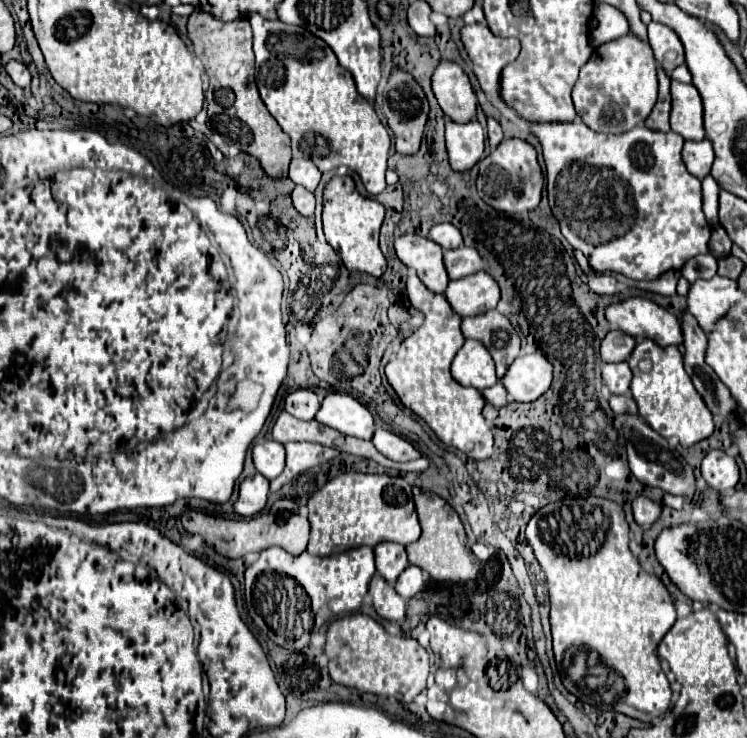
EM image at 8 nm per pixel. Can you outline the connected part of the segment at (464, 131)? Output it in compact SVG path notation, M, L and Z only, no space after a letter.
M446 118L446 146L450 166L458 172L470 170L484 156L484 128L478 120L464 124Z

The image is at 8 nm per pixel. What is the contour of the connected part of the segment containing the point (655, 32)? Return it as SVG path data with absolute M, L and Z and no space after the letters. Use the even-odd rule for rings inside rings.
M650 22L648 24L648 40L650 40L650 46L654 50L658 64L664 68L666 74L670 74L676 66L684 64L684 48L674 30L670 30L664 24ZM668 54L674 54L674 60L670 60Z

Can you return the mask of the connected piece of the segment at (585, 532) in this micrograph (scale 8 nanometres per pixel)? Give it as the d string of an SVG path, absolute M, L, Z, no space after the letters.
M564 498L560 502L552 502L544 508L540 508L528 522L526 526L526 538L528 544L532 546L542 570L546 572L548 578L548 590L558 590L558 594L550 594L550 626L552 626L552 638L554 638L554 658L556 658L556 666L558 672L562 676L562 684L566 686L568 692L572 692L578 700L598 708L598 710L614 710L614 712L622 712L626 716L638 718L642 722L652 722L654 718L662 716L664 712L668 712L670 708L670 698L672 698L672 690L670 690L670 682L666 678L666 674L660 668L660 660L656 656L656 646L660 644L660 640L664 638L664 634L672 628L672 624L676 622L676 608L674 602L666 590L666 586L660 582L660 578L656 578L654 574L646 574L638 560L632 556L630 548L628 548L628 522L624 518L624 510L620 504L612 502L612 500L604 500L604 498Z

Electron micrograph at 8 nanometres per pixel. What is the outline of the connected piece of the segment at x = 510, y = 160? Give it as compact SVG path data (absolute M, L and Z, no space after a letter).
M520 138L502 140L496 150L492 150L484 160L478 162L478 176L476 176L478 196L496 210L508 214L526 214L534 210L540 202L542 184L544 178L536 158L536 150L532 144Z

